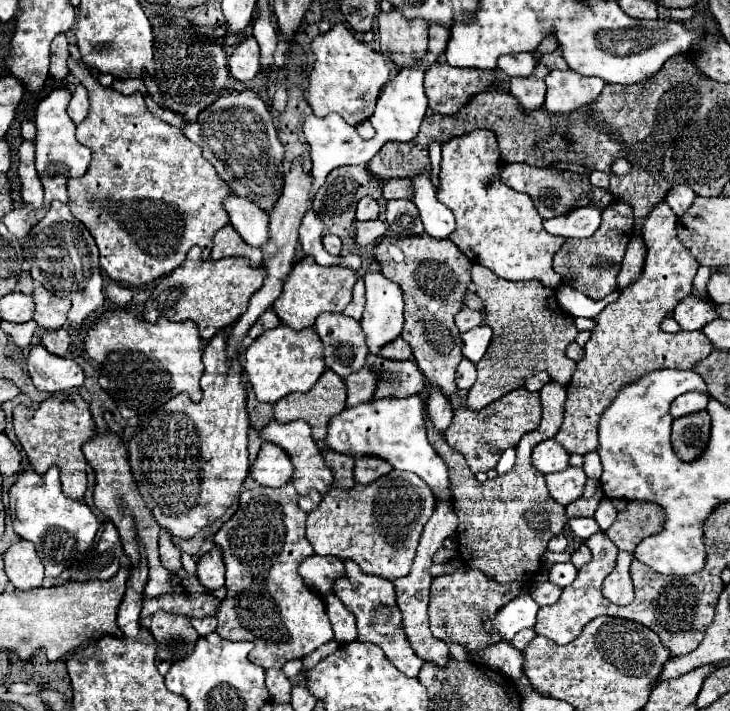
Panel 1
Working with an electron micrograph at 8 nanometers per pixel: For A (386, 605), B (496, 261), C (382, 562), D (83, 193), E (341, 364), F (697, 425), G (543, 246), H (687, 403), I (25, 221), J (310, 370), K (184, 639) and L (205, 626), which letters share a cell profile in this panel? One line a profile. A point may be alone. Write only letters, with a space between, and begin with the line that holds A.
A
B G
C
D
E
F
H
I
J
K
L

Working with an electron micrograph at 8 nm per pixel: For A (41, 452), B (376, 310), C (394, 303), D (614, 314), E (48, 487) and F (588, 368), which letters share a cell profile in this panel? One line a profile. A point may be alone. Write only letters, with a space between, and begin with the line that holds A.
A
B C
D F
E

